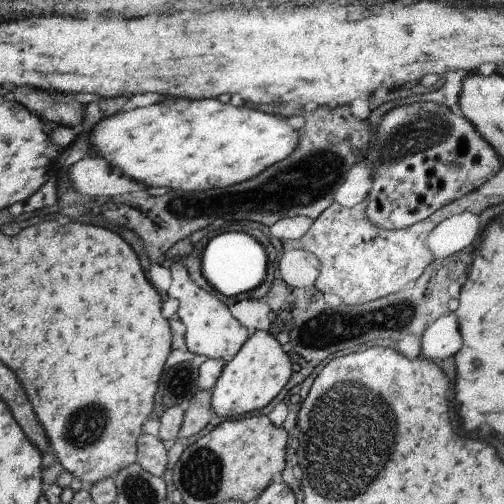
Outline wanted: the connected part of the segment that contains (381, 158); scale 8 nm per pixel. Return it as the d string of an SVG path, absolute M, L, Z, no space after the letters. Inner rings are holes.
M415 102L407 106L397 106L389 110L379 124L371 130L369 144L363 150L363 158L359 162L367 162L371 172L371 188L367 192L365 216L369 224L381 228L383 232L405 230L413 224L425 220L441 206L455 202L463 194L471 194L483 186L489 178L493 178L499 170L497 150L475 130L475 126L459 114L457 108L441 106L435 102Z

